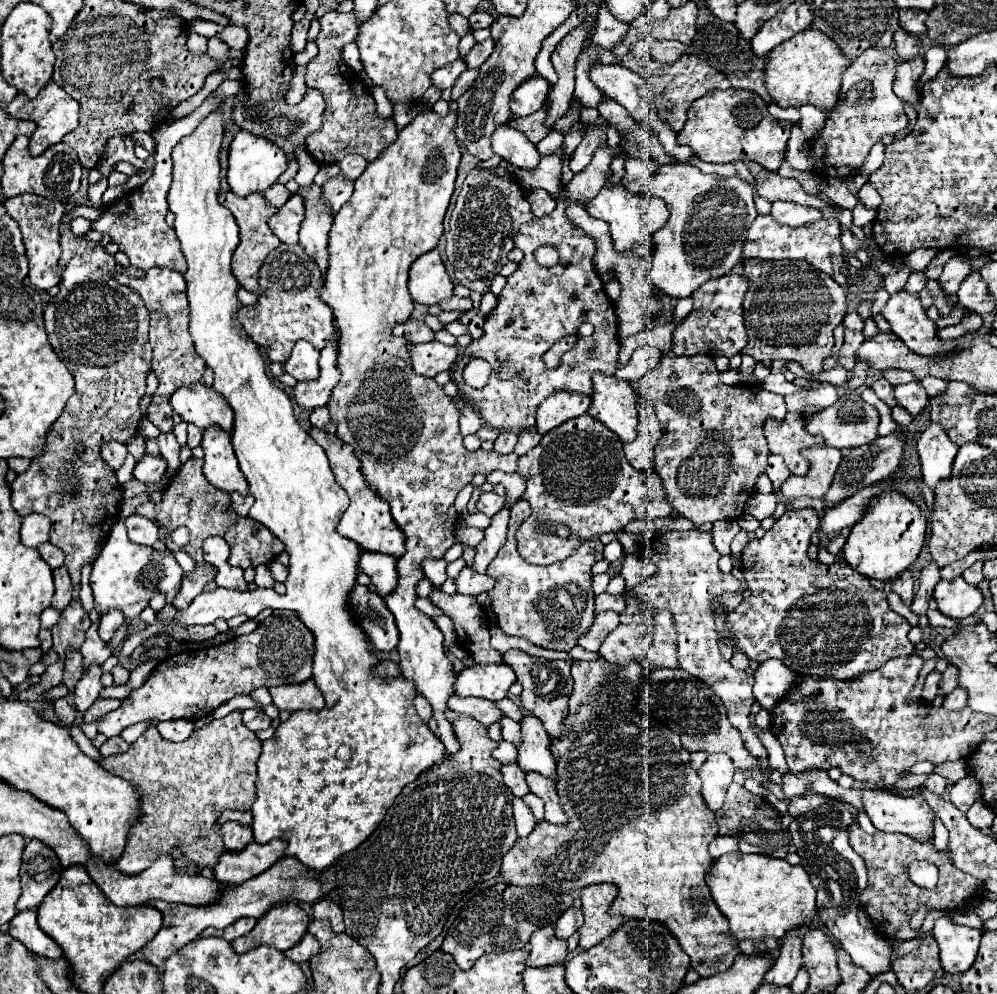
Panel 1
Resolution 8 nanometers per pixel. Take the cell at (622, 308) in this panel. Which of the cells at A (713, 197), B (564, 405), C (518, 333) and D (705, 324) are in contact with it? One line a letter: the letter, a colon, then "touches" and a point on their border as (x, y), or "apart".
A: touches (650, 279)
B: apart
C: touches (584, 231)
D: apart

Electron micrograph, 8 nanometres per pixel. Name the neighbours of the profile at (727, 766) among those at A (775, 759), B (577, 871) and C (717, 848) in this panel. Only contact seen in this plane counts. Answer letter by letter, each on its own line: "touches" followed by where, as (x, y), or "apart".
A: apart
B: touches (701, 793)
C: apart

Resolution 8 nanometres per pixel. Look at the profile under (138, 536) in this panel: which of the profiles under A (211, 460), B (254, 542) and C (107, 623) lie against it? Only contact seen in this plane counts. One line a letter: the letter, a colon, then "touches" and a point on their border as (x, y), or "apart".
A: apart
B: touches (157, 529)
C: apart

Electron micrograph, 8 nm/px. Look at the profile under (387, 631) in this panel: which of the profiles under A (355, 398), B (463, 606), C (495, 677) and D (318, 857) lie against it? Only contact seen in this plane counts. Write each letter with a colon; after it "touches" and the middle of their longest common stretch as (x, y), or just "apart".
A: touches (394, 620)
B: apart
C: apart
D: touches (361, 624)

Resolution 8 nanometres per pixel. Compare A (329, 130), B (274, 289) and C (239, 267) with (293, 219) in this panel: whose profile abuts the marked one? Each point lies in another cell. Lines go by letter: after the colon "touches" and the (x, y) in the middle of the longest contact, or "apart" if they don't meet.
A: apart
B: touches (289, 243)
C: touches (271, 229)

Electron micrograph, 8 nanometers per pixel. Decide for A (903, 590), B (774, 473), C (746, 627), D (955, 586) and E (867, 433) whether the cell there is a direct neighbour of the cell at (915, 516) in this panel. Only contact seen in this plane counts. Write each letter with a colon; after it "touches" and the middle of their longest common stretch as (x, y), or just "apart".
A: touches (899, 575)
B: apart
C: touches (856, 570)
D: apart
E: apart

